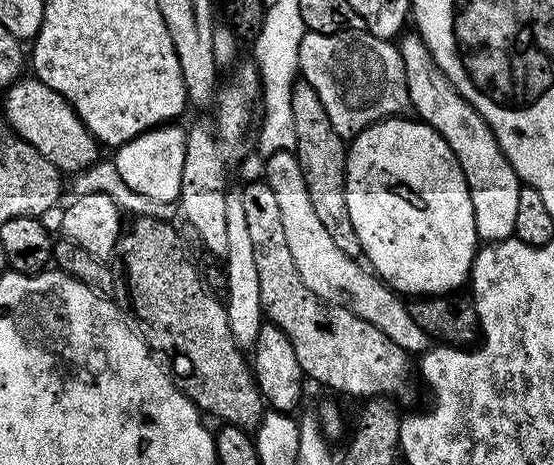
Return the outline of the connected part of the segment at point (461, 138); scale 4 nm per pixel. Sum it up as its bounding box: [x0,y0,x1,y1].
[398,32,522,244]

